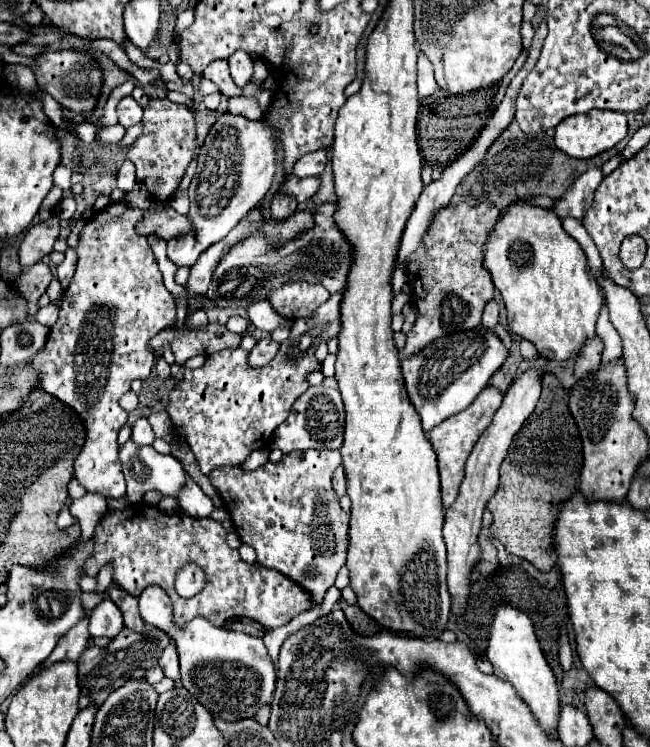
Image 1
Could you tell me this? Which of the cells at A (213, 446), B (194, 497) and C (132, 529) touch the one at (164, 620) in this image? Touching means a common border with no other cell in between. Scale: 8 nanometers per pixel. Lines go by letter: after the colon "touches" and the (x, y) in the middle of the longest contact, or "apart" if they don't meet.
A: apart
B: apart
C: touches (170, 600)

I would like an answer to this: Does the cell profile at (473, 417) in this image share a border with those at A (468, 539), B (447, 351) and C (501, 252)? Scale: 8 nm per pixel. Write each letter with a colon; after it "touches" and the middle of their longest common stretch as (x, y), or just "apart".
A: touches (472, 449)
B: touches (459, 410)
C: apart

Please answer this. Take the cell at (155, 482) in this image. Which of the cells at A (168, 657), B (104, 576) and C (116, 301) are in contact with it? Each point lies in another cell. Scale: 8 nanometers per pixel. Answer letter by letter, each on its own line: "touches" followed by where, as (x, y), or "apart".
A: apart
B: apart
C: touches (122, 471)

